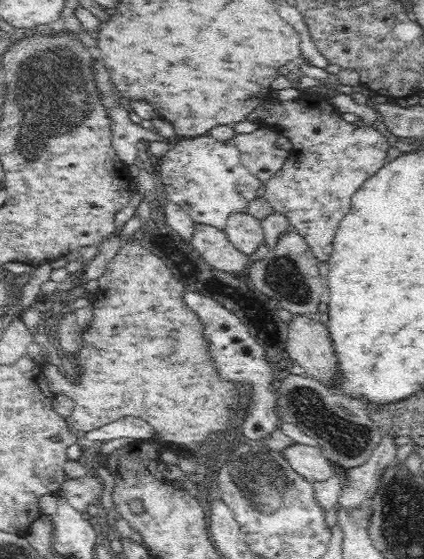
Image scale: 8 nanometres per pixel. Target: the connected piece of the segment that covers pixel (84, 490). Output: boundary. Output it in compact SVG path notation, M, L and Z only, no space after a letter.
M90 473L75 479L64 479L60 490L72 509L84 512L90 504L99 502L100 494L104 492L102 484L102 478Z

